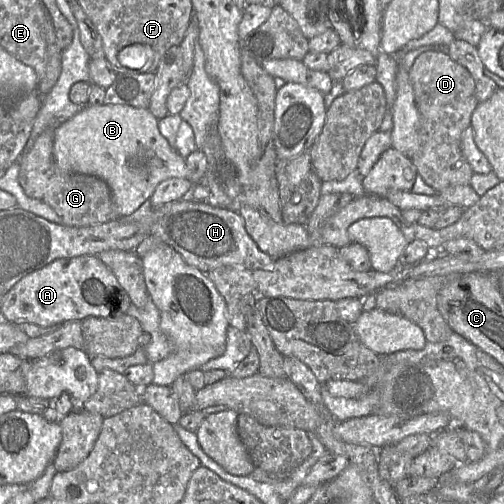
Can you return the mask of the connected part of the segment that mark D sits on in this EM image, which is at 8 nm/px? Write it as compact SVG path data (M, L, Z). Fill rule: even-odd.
M442 51L421 53L410 67L408 74L419 111L419 149L412 157L418 174L437 192L454 185L470 184L474 172L462 153L461 135L471 125L472 113L479 103L471 74L466 68L452 60L448 53Z

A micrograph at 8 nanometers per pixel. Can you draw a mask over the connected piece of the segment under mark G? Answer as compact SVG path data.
M54 129L43 131L27 152L18 159L18 182L24 193L49 205L61 219L61 224L87 227L119 219L112 202L111 190L102 179L61 169L53 156Z

